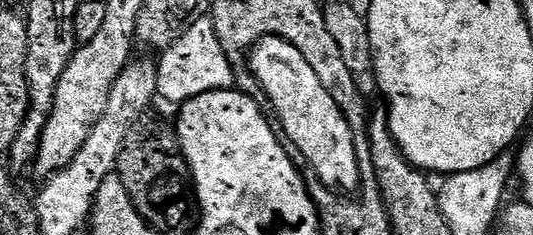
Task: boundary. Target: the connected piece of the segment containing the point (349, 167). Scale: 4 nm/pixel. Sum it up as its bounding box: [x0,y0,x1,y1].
[250,38,362,191]

